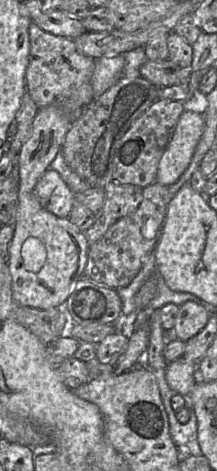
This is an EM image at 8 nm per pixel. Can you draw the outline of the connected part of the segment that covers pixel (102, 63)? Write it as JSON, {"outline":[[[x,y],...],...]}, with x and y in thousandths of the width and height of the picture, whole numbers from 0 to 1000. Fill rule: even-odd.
{"outline":[[[548,115],[438,125],[419,166],[433,210],[456,208],[571,161],[576,121]]]}

